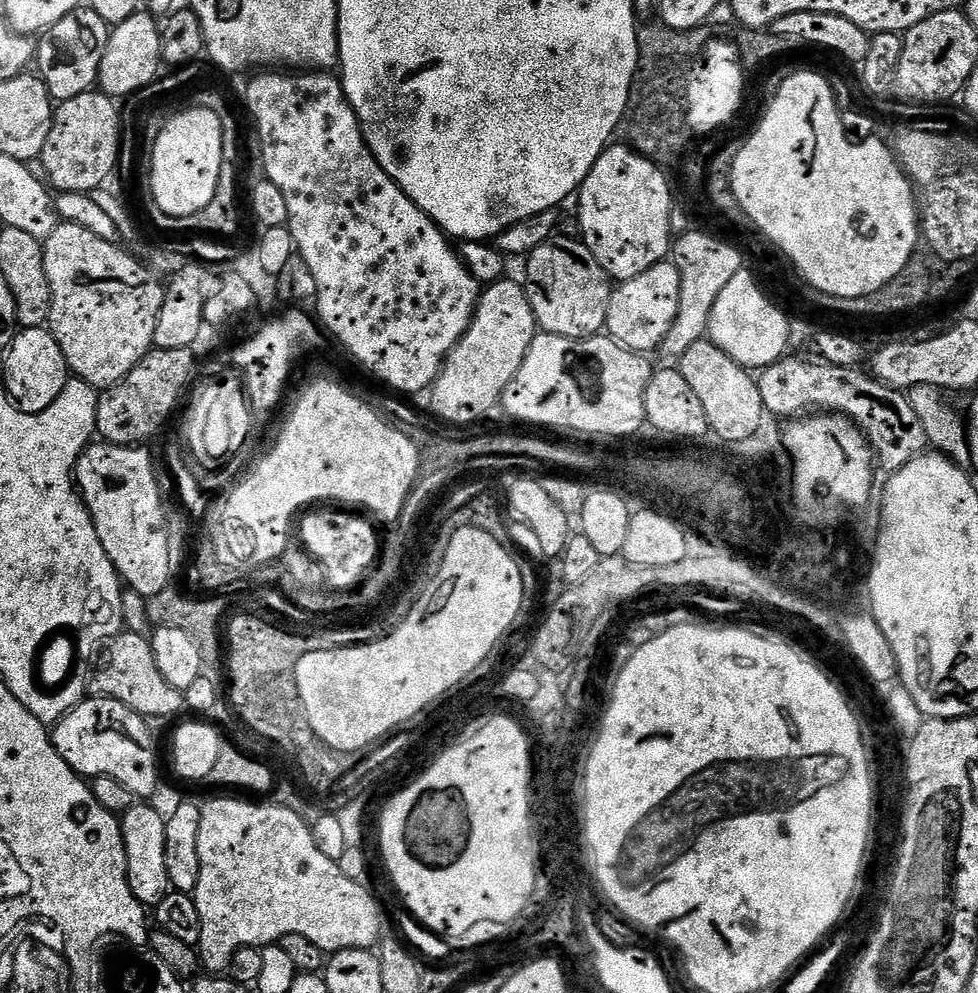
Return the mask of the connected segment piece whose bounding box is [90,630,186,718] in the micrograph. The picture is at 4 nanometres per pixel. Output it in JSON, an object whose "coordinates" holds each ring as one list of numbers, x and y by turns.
{"coordinates":[[121,631,120,635,113,636,108,648,104,652,104,661,100,664,97,672,93,671,90,676,90,688,97,696,105,696,111,700,122,702,130,711,136,712,145,718,152,716,176,716,180,711,185,711,185,693,179,688,170,686,166,678,162,678,162,670,158,670,158,662,154,658,152,641,147,635,139,636,136,632]]}

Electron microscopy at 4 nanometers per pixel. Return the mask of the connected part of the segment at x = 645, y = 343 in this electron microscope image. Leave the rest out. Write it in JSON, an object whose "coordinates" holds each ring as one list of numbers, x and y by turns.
{"coordinates":[[670,262,652,265,645,273,623,281,610,298,607,335,632,352,655,353,666,338,670,326,674,326,678,314,679,293,678,272]]}

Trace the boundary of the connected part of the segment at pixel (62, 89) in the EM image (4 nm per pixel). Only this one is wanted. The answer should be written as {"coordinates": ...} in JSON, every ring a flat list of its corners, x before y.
{"coordinates":[[81,6,66,14,66,18,59,20,39,37,34,68,40,79,48,85,48,93,53,101,69,100,83,92,93,91,109,35,109,24,98,18,91,7]]}

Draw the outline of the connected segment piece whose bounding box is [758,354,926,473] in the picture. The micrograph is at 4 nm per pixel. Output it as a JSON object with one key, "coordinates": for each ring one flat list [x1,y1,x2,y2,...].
{"coordinates":[[793,354,774,362,759,373,758,383,764,411,769,417,799,418,812,413,839,414,848,417,868,440,875,459,889,473,897,472,925,451,923,427,903,391,881,384,875,376,856,368,839,368,827,362,815,364,799,360]]}

